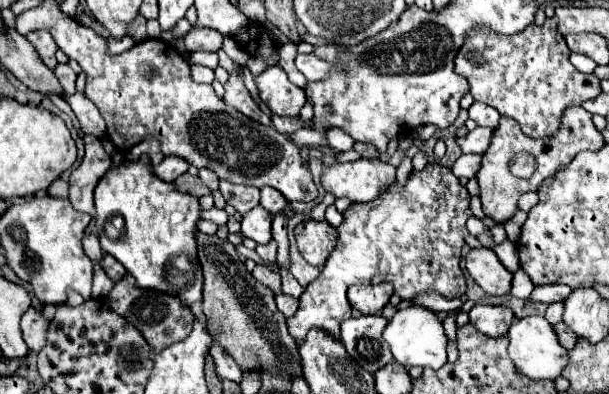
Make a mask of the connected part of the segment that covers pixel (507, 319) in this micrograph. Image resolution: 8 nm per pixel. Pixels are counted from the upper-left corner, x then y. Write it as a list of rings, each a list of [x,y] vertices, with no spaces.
[[[475,305],[469,311],[471,323],[487,337],[501,337],[507,335],[511,323],[513,323],[513,313],[509,307],[503,305]]]

